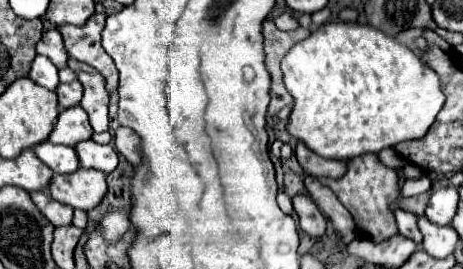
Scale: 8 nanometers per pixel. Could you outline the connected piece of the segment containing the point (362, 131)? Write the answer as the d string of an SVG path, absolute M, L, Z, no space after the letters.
M326 22L306 40L298 42L282 60L284 86L294 98L288 132L324 158L352 160L356 156L390 148L404 140L422 138L444 106L438 74L410 48L382 30L360 22Z

